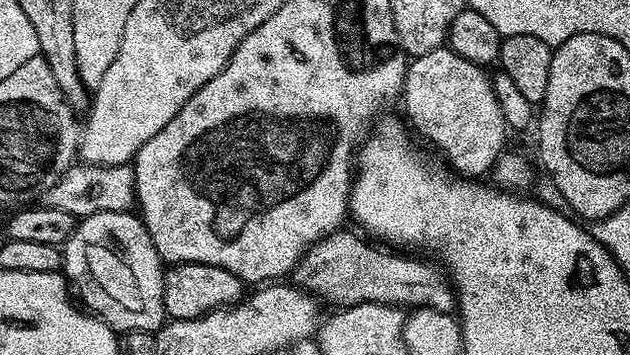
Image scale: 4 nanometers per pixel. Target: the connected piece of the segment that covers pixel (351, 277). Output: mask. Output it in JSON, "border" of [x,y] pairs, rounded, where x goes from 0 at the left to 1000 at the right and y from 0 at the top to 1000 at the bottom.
{"border":[[[552,645],[525,654],[479,718],[462,766],[463,794],[505,845],[530,854],[535,870],[571,854],[617,854],[638,870],[683,865],[714,882],[725,876],[725,825],[714,777],[698,749],[648,730],[643,713],[622,718],[617,710],[622,704],[586,685]]]}

